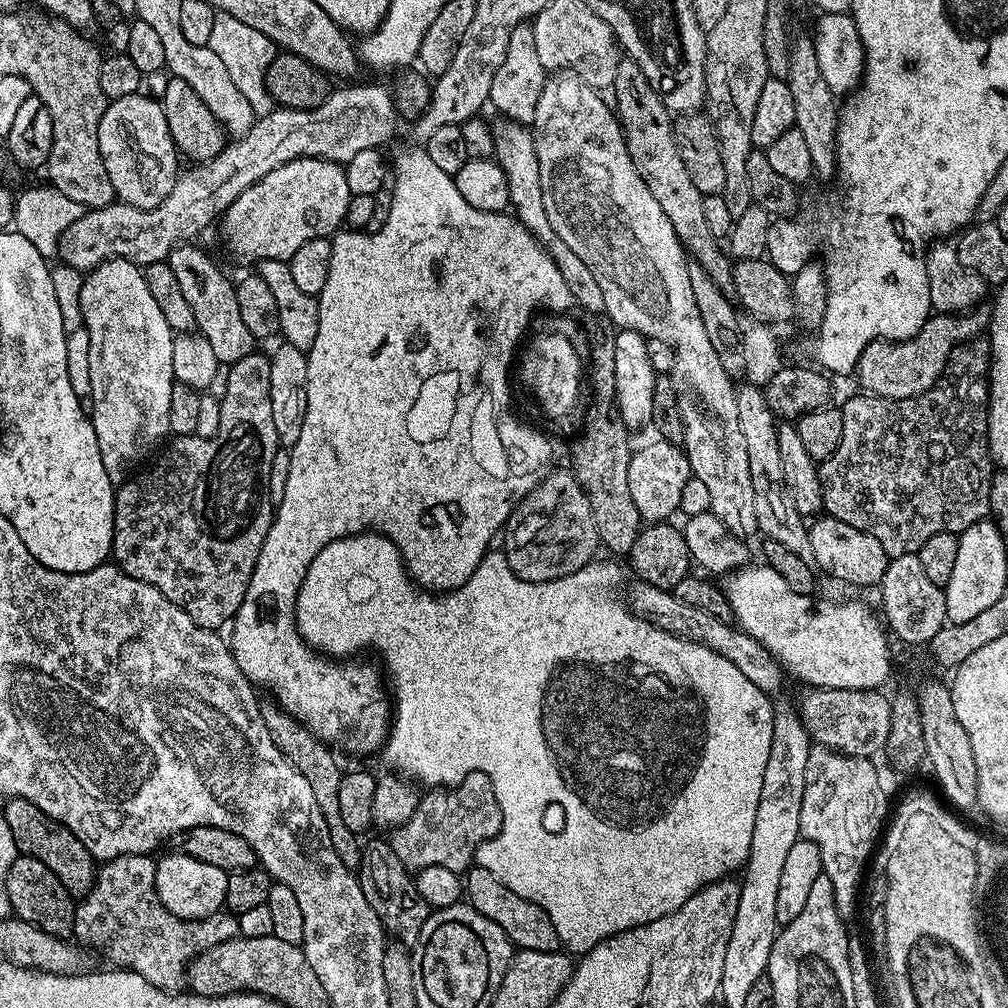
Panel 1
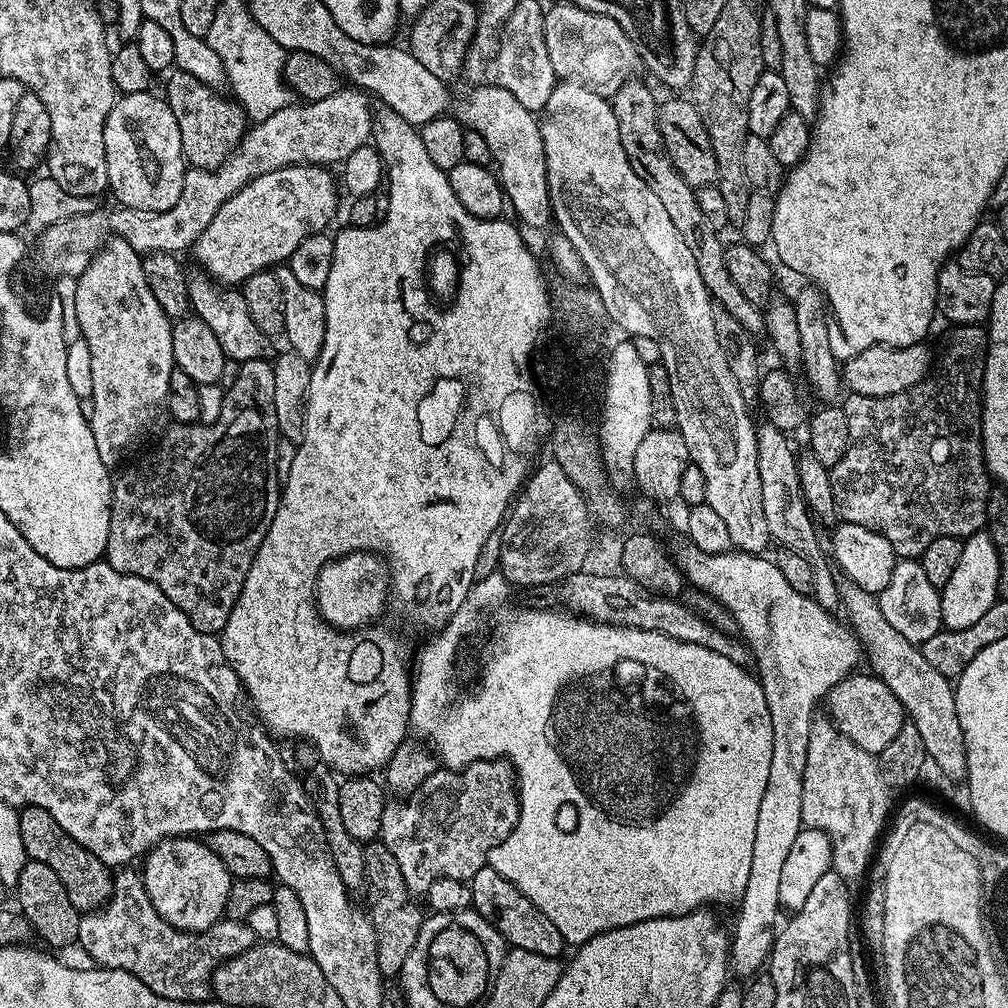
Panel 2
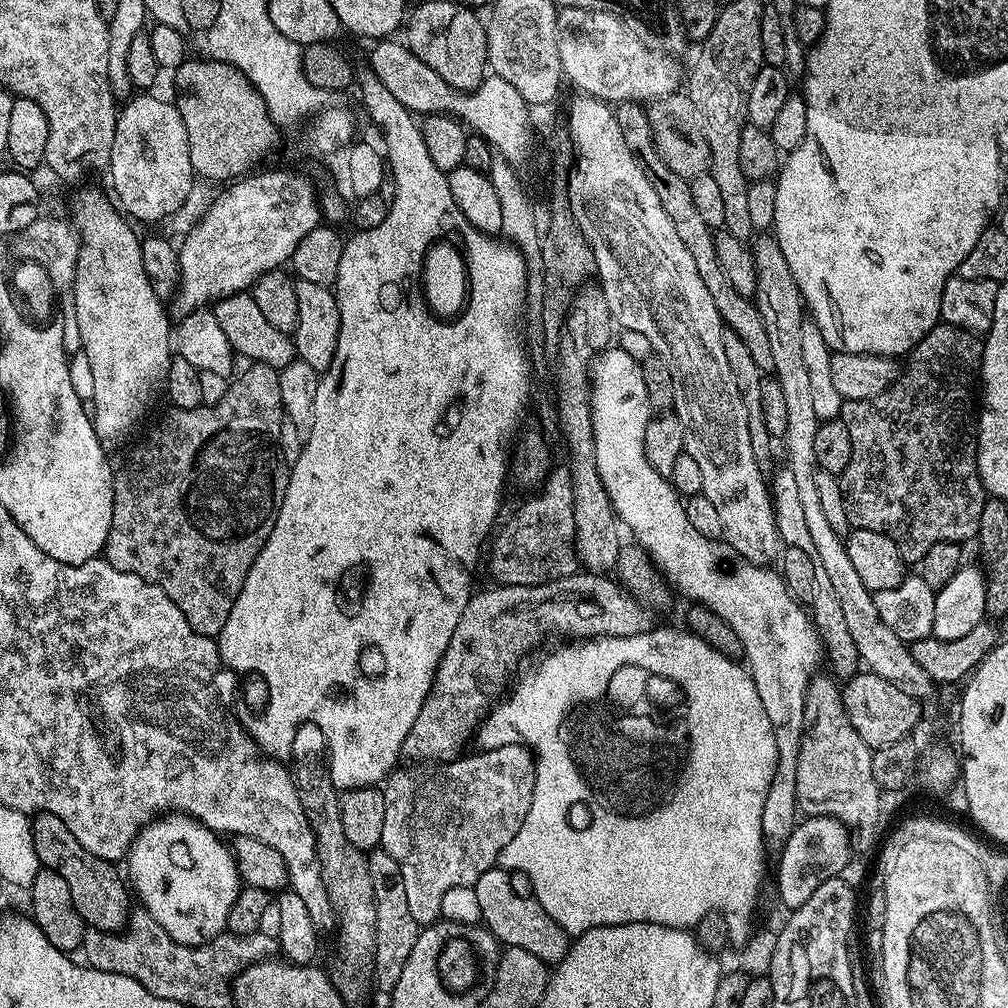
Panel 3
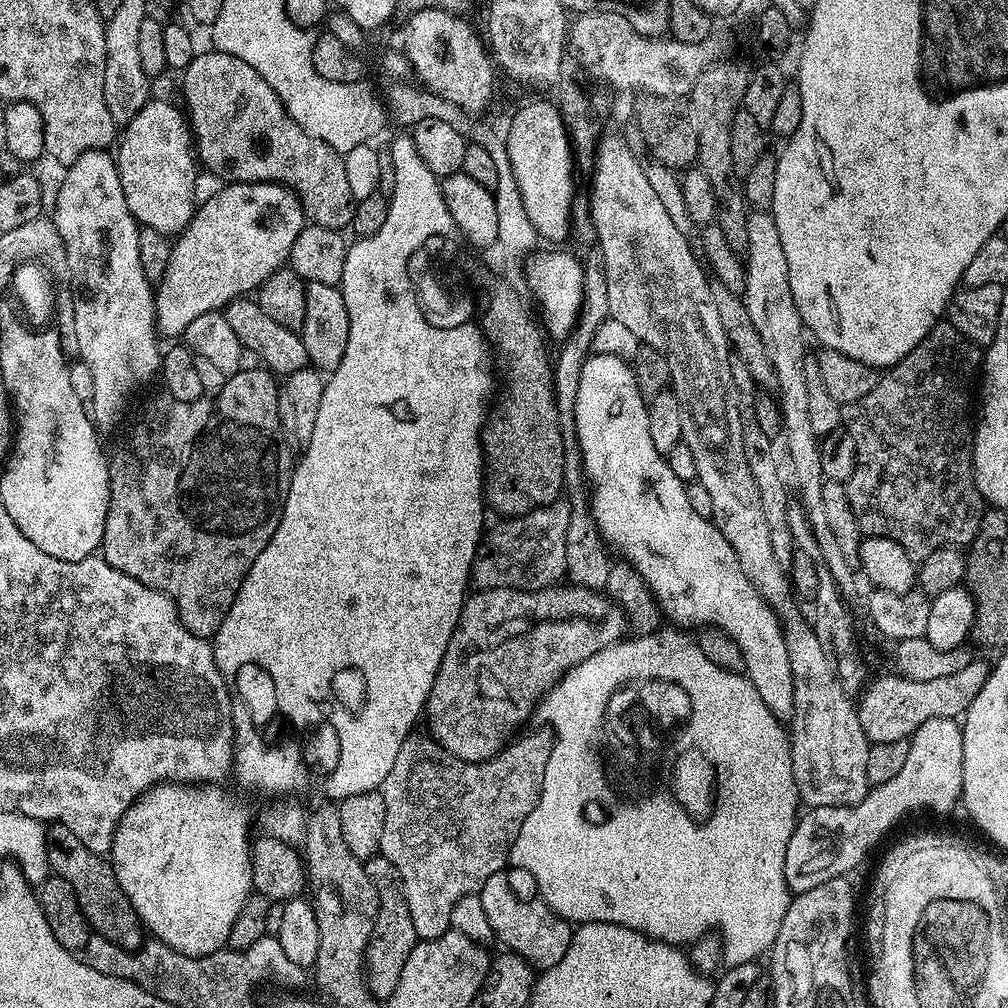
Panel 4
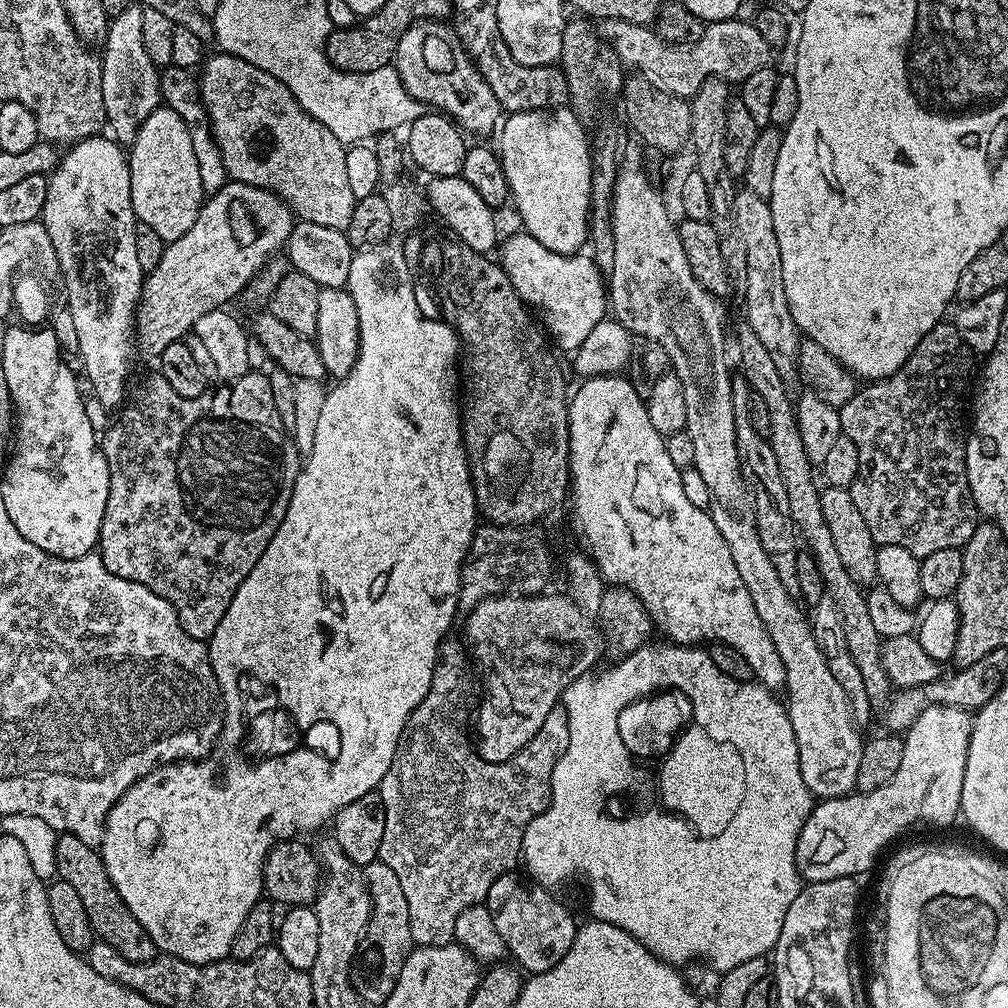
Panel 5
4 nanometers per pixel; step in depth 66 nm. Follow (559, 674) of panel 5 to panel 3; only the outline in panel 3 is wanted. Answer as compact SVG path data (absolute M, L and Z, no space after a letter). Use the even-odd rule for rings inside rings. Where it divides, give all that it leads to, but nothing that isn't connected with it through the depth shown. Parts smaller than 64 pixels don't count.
M577 570L573 576L558 578L545 584L502 584L491 587L485 592L477 591L468 599L466 610L462 610L462 618L458 618L458 626L454 626L454 638L450 638L450 646L446 646L440 665L436 667L432 688L422 702L422 710L418 710L418 718L414 718L414 726L410 726L410 734L406 734L406 742L402 742L400 755L405 761L447 762L457 759L461 755L460 747L470 740L474 729L484 719L486 709L509 687L513 679L512 671L515 670L520 655L531 644L538 643L547 632L561 628L562 631L569 632L572 638L588 638L593 635L592 628L600 628L596 630L614 630L618 636L633 636L651 632L656 624L655 615L642 607L624 590L623 584L608 574Z

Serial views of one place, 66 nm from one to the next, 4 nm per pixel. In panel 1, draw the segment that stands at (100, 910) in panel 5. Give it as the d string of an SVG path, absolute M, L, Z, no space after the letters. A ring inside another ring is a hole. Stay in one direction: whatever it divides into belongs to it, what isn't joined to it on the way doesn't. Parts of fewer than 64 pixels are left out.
M13 796L3 801L2 811L5 814L6 823L10 826L10 833L14 836L17 850L20 854L30 858L38 858L46 866L50 866L54 878L66 886L66 890L74 898L82 898L92 889L93 882L96 881L98 871L97 861L93 860L86 846L66 830L54 818L50 818L34 802L26 802L22 798Z

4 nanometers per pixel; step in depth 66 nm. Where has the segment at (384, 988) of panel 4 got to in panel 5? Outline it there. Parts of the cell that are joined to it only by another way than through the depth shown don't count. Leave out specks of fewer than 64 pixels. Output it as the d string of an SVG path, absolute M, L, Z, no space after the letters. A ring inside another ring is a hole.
M376 859L372 864L363 865L363 869L364 881L372 899L372 913L360 938L356 959L352 962L352 985L365 1005L383 1006L386 998L390 998L390 990L394 990L398 974L402 974L402 966L406 966L406 958L414 947L410 934L410 910L406 906L406 894L402 894L402 882L398 882L398 874L394 874L390 866Z

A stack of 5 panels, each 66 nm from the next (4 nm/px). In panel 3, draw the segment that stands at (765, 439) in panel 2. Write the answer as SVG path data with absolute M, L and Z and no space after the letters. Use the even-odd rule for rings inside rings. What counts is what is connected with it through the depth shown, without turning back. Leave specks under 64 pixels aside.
M780 466L773 476L770 476L770 495L772 498L772 509L776 519L776 529L781 541L789 548L803 550L810 558L810 563L814 566L814 575L818 578L818 590L814 602L810 605L810 615L812 621L816 623L816 629L820 631L820 642L823 655L826 657L826 664L829 664L831 675L837 681L845 682L853 675L861 671L862 661L858 654L858 646L854 646L854 637L850 635L850 630L846 630L846 622L842 622L842 605L838 603L838 598L834 594L834 586L830 586L830 578L826 578L826 570L814 551L814 542L806 527L806 518L802 511L798 495L798 486L794 479L794 474L786 466Z

